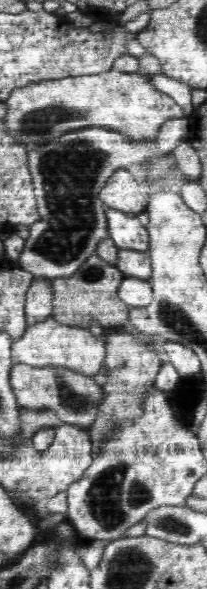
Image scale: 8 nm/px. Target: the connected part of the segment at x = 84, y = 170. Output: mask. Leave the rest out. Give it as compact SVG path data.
M188 116L166 120L148 144L136 144L115 130L89 127L68 131L31 150L28 168L41 218L25 236L24 248L16 261L19 266L35 277L58 279L74 274L88 257L96 255L99 243L109 237L107 207L99 197L105 182L118 168L174 150L182 138L187 138L191 122Z

